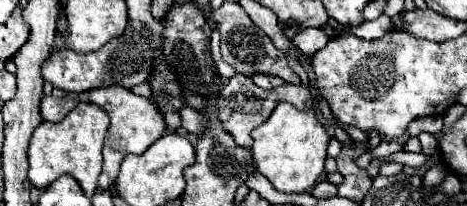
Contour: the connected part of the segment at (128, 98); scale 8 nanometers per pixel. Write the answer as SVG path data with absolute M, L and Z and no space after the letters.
M108 86L108 88L90 90L90 102L102 108L110 116L110 128L104 142L104 164L102 164L102 174L98 178L98 188L106 190L118 178L122 158L126 154L142 154L166 130L164 130L164 122L160 122L160 114L156 114L156 108L152 108L152 102L148 102L148 98L132 94L128 88Z

